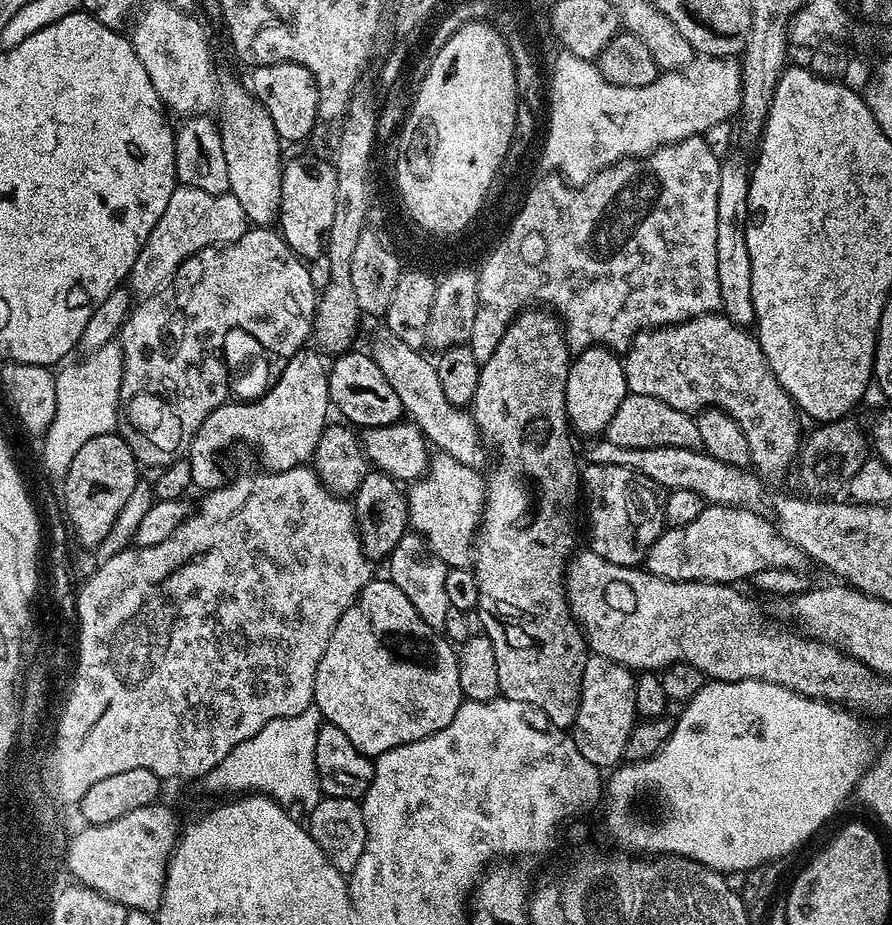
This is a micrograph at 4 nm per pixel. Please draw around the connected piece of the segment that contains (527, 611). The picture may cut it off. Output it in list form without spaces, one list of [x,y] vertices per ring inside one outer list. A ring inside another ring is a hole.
[[[524,310],[512,321],[511,326],[502,334],[502,342],[498,342],[498,350],[490,354],[490,362],[480,365],[480,377],[478,378],[478,390],[474,394],[470,405],[472,417],[476,420],[476,425],[480,428],[480,434],[489,445],[496,447],[496,452],[500,457],[496,460],[496,469],[486,476],[486,495],[484,497],[484,514],[477,528],[474,537],[474,571],[478,590],[480,591],[479,611],[483,613],[482,618],[504,618],[512,630],[508,630],[508,638],[516,640],[516,636],[528,636],[538,640],[540,648],[540,658],[544,664],[542,668],[564,668],[566,670],[566,680],[572,678],[574,682],[578,680],[578,687],[582,686],[582,674],[584,673],[584,663],[588,661],[590,649],[584,640],[584,634],[580,630],[580,625],[572,616],[572,611],[568,608],[568,598],[566,595],[566,569],[577,551],[576,545],[576,503],[582,500],[582,472],[576,469],[576,456],[572,453],[572,440],[568,437],[570,425],[568,422],[568,411],[566,410],[566,378],[568,377],[568,366],[570,363],[570,349],[568,340],[564,337],[564,326],[560,322],[559,316],[548,310]]]

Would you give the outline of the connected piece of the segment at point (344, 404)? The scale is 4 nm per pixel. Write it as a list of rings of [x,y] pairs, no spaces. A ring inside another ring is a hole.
[[[356,351],[341,352],[333,359],[336,360],[333,364],[331,361],[328,368],[328,398],[331,407],[335,411],[337,408],[349,425],[360,430],[401,423],[405,410],[398,394],[394,394],[394,386],[390,386],[386,374],[378,370],[367,351]]]

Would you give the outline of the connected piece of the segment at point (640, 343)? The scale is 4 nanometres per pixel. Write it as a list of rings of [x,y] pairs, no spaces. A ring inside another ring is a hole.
[[[723,314],[699,316],[681,324],[668,324],[664,328],[648,328],[640,332],[623,353],[622,363],[626,374],[626,386],[634,396],[653,396],[674,410],[689,414],[699,414],[705,408],[720,408],[746,434],[750,442],[751,467],[757,476],[765,482],[780,480],[788,467],[800,455],[802,432],[798,409],[792,399],[784,393],[784,387],[776,380],[776,375],[768,369],[768,359],[759,340],[747,328],[740,328]]]

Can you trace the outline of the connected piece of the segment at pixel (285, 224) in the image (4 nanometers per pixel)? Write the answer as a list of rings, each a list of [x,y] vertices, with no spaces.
[[[292,160],[284,164],[278,231],[293,252],[305,261],[312,262],[319,252],[321,255],[325,251],[339,196],[334,163],[324,160]]]

